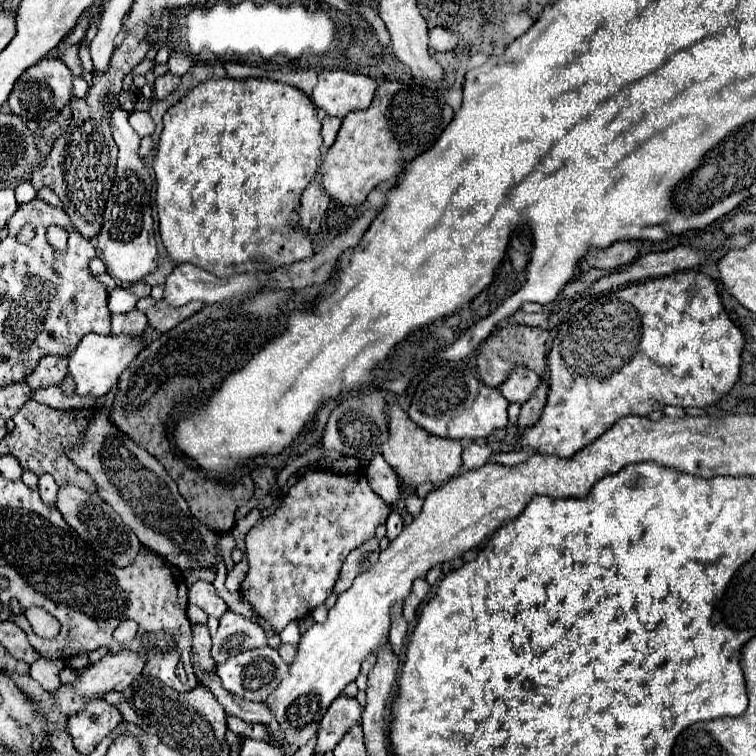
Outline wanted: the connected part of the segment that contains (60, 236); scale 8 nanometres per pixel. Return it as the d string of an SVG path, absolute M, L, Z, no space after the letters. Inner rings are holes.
M53 226L47 230L47 242L57 250L57 252L65 252L67 246L67 232L63 232L61 228Z

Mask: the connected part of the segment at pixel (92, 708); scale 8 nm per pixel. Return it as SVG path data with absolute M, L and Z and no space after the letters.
M101 700L97 704L89 704L89 708L81 712L81 716L71 716L67 722L67 734L73 738L77 752L91 754L95 746L121 722L121 712Z

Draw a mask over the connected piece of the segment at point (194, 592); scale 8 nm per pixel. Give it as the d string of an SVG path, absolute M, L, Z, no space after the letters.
M203 580L189 586L189 604L197 604L207 616L215 616L217 620L227 610L227 604L223 602L221 596L217 596L213 584Z

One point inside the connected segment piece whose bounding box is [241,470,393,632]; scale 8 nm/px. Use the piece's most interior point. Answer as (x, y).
(295, 555)

